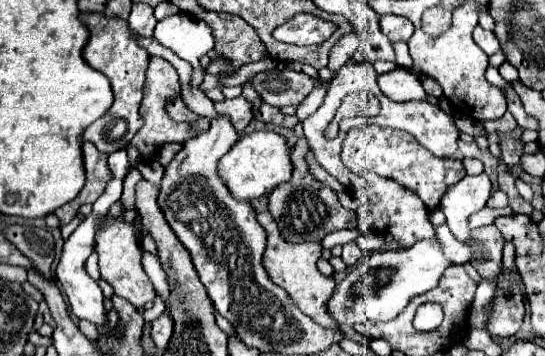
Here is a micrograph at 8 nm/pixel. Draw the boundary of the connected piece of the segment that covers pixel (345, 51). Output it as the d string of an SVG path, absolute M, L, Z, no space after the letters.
M356 33L342 37L342 39L334 45L334 49L332 49L332 53L330 53L330 63L328 63L328 67L330 67L332 71L338 71L338 69L354 55L354 51L356 51L360 45L362 45L362 37L356 35Z

